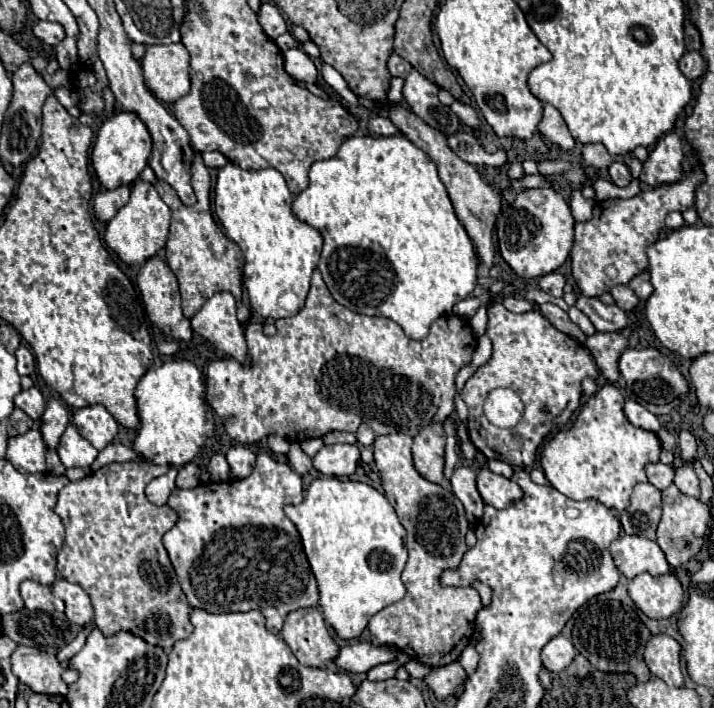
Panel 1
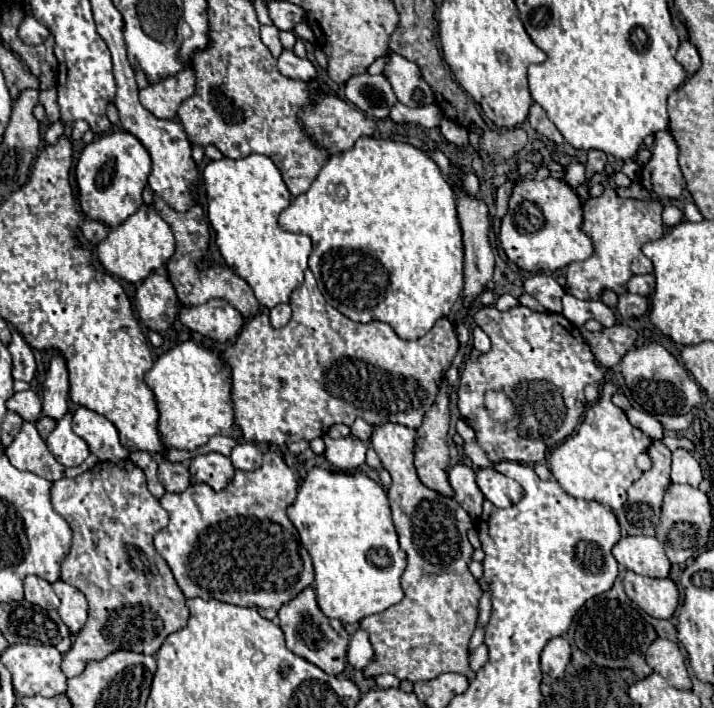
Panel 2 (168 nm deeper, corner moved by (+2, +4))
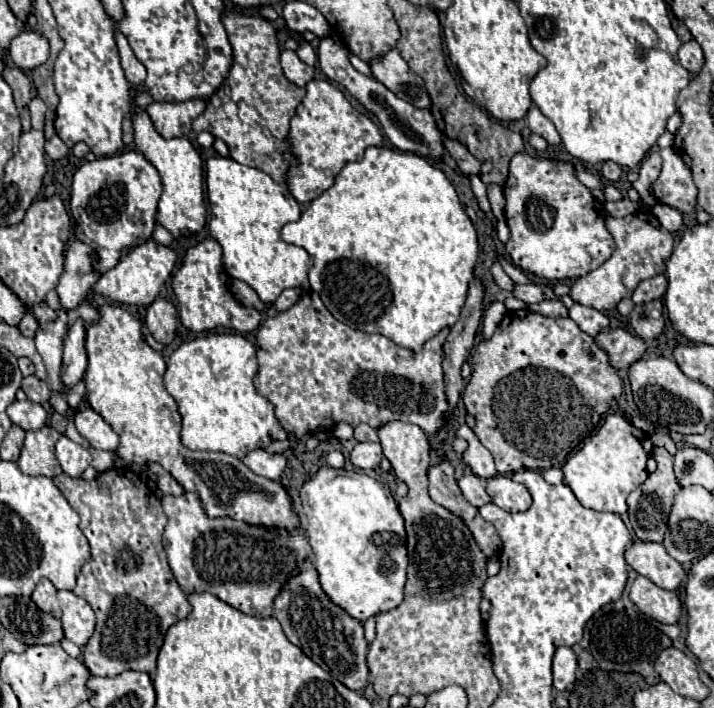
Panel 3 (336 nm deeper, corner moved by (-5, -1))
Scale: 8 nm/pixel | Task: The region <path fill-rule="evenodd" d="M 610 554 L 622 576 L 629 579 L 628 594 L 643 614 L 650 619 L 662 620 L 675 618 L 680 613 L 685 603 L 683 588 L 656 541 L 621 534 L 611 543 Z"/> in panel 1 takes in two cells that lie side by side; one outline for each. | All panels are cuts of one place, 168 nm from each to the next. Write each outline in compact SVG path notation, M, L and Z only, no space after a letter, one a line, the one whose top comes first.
M621 534L611 543L610 554L617 569L629 581L643 573L662 576L673 571L657 542L647 538Z
M639 574L628 584L632 602L650 619L672 619L684 607L684 592L680 581L670 574L651 576Z

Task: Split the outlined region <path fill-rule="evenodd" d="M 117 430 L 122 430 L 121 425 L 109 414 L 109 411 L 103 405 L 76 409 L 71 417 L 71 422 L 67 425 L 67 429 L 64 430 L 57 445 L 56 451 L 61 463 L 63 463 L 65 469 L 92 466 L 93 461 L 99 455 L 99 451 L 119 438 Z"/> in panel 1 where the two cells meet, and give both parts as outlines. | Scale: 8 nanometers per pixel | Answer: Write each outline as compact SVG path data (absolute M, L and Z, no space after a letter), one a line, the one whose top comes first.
M103 405L76 409L71 417L71 422L79 434L97 451L103 450L117 440L119 438L117 430L122 430L121 425Z
M72 422L64 430L56 451L65 469L90 467L99 455L99 451L79 434Z

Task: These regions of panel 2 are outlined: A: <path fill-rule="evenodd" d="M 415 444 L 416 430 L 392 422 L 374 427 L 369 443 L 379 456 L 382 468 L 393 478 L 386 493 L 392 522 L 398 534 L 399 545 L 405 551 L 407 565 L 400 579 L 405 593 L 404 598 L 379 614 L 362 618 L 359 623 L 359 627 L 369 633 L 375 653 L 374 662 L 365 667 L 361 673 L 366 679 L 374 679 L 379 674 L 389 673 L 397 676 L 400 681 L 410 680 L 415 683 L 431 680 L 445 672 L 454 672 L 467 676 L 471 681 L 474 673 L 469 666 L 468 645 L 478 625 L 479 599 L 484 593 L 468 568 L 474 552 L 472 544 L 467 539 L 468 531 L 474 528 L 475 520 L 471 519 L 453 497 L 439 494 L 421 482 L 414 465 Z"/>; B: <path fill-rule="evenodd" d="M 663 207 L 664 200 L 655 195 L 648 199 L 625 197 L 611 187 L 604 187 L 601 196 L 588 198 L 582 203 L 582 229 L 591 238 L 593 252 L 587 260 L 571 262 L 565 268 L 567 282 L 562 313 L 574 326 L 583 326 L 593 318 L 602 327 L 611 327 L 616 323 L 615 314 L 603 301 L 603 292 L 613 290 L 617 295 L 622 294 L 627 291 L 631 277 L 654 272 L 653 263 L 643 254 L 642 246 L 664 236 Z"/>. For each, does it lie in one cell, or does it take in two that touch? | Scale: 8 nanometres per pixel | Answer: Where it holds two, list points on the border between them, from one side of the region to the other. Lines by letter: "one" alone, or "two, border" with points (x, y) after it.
A: one
B: two, border (566, 293), (570, 293), (578, 299), (602, 299)

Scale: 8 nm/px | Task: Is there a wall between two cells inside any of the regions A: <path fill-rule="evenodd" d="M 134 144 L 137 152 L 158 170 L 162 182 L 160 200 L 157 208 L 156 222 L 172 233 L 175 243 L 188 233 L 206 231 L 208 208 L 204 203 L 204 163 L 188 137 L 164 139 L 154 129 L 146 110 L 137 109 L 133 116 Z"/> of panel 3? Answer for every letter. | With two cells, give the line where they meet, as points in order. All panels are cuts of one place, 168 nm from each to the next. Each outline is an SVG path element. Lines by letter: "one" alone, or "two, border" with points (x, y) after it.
A: one

